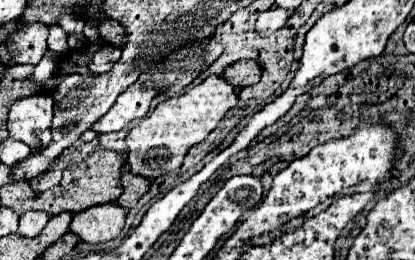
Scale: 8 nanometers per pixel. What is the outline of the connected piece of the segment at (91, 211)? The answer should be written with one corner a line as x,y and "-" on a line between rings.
116,202
98,204
74,214
70,230
88,244
104,244
114,240
124,228
126,210

